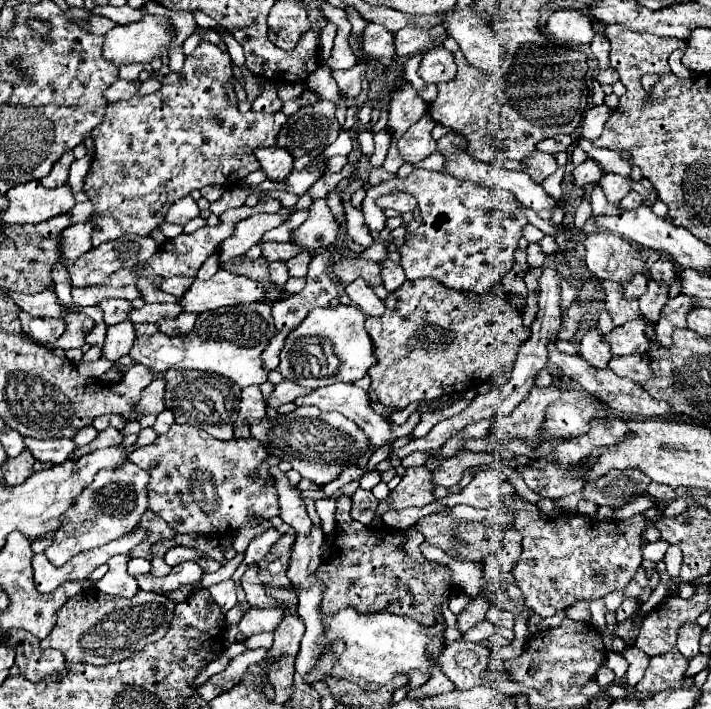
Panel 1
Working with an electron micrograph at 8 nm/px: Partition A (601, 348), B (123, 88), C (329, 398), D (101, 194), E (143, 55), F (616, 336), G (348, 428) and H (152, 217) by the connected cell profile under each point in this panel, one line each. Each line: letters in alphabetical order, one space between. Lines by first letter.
A
B
C
D H
E
F
G

